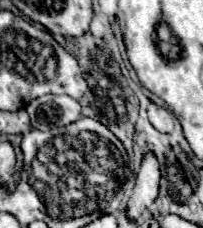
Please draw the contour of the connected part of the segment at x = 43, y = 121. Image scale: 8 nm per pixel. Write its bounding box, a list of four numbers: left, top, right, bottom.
[27,95,81,131]

